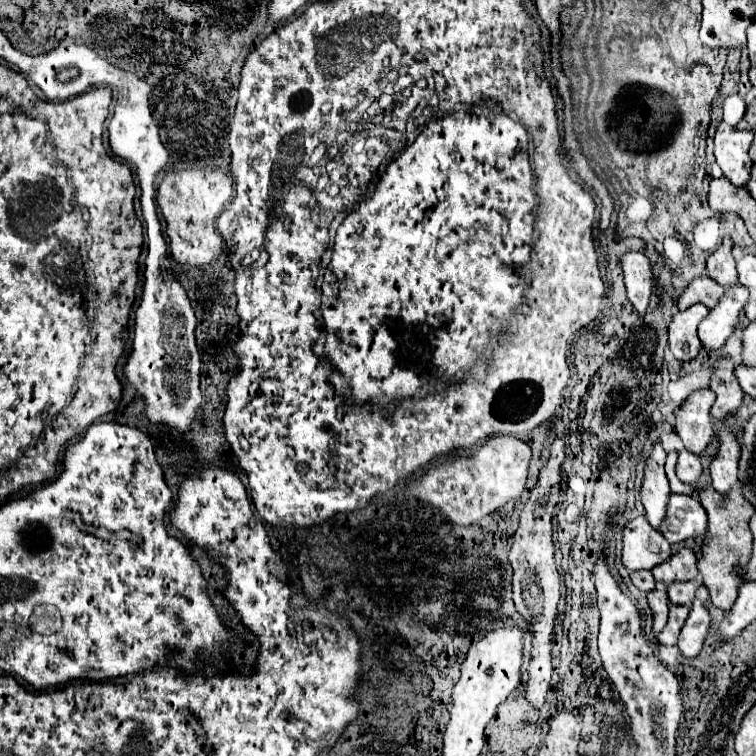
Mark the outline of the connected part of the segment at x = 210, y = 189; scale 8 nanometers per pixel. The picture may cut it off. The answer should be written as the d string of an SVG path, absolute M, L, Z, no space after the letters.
M182 169L166 173L158 185L158 207L166 219L166 233L170 237L172 259L178 265L192 265L196 269L204 269L216 257L222 255L222 237L218 237L216 219L220 217L224 203L232 197L233 177L214 169Z

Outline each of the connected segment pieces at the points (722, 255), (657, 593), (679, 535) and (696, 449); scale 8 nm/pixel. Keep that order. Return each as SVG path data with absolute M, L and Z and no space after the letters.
M726 237L726 239L722 241L722 245L720 245L714 253L710 253L708 259L706 259L708 275L710 275L716 283L720 283L720 285L724 285L724 287L734 285L734 283L738 281L736 261L734 261L730 249L732 249L732 239Z
M654 589L646 595L648 599L648 605L652 609L652 631L654 633L660 633L666 619L668 619L668 595L666 595L666 589Z
M672 493L662 529L658 531L668 539L668 543L680 543L690 537L704 537L708 525L706 519L706 511L696 497Z
M712 389L694 391L674 413L674 431L682 439L684 447L694 455L702 455L708 443L714 439L710 407L716 395Z

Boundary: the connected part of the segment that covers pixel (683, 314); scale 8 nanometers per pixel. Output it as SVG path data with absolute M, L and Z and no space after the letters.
M694 303L684 311L676 311L668 327L668 347L678 361L690 361L700 351L700 339L696 335L698 323L708 315L708 307Z

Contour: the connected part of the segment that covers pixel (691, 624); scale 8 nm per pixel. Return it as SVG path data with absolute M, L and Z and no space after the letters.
M694 599L690 615L680 631L680 637L678 637L678 649L684 657L692 659L700 653L704 639L708 635L708 627L710 627L708 609L704 607L704 603L700 599Z

